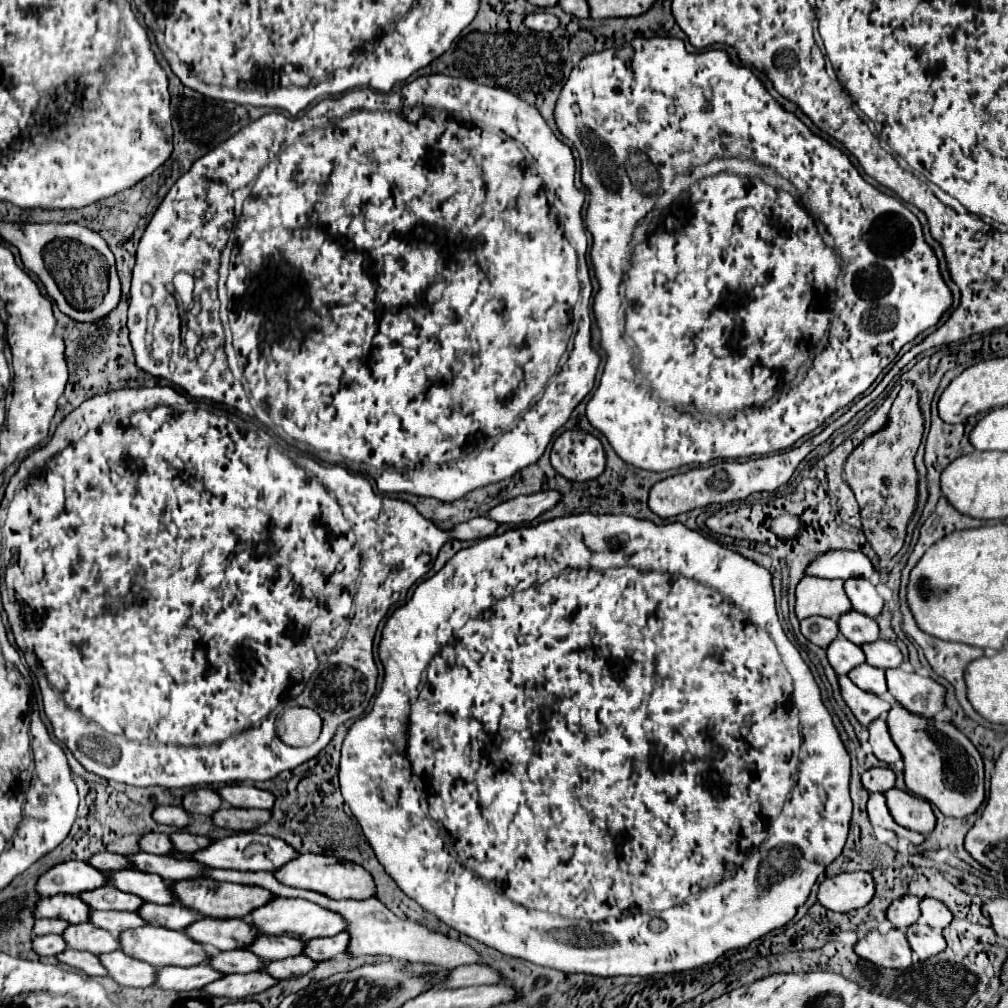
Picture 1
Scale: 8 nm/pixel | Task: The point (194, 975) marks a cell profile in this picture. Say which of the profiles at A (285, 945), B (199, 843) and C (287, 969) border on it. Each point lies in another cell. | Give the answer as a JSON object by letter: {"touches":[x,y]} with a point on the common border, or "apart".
{"A":"apart","B":"apart","C":"apart"}

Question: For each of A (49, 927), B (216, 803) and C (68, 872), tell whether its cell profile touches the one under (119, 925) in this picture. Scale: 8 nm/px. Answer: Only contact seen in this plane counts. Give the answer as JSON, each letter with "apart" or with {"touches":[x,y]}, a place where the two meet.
{"A":"apart","B":"apart","C":"apart"}

